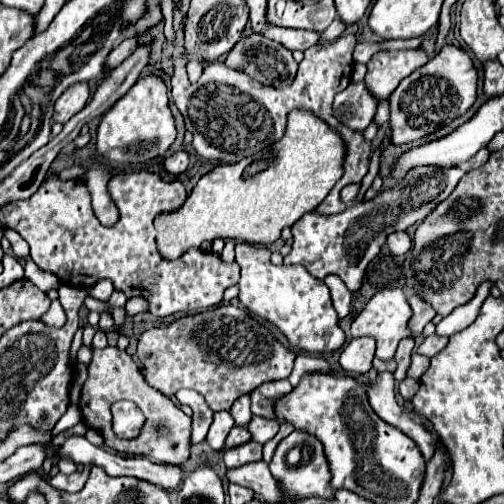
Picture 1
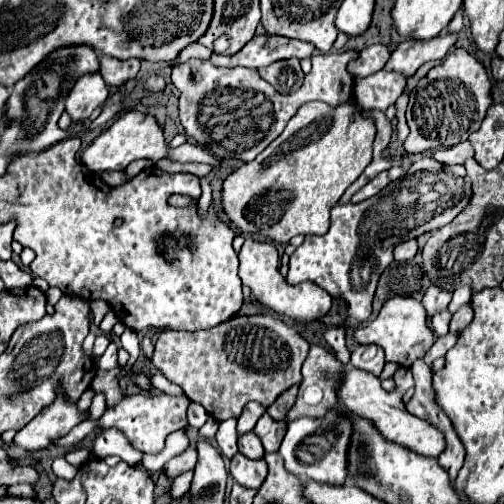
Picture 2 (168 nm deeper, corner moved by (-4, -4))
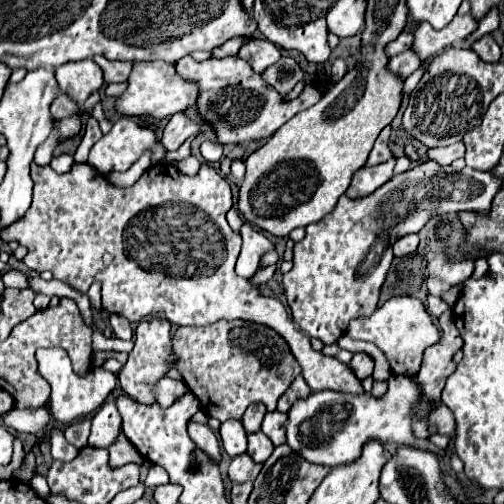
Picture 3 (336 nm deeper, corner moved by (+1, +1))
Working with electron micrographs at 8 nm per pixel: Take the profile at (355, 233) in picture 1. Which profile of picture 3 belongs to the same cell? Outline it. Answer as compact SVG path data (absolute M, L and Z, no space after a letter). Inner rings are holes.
M427 159L401 175L393 175L369 197L349 199L343 195L337 207L321 221L309 225L303 241L293 247L293 269L283 275L293 323L325 345L335 343L345 333L349 321L369 317L375 311L379 289L393 261L391 245L399 237L419 233L429 219L443 217L445 213L487 213L499 187L501 181L491 173L471 167L453 173Z

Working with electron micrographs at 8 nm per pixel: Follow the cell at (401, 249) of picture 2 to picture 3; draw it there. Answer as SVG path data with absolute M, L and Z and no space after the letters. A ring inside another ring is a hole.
M405 235L401 239L395 241L393 245L393 253L395 257L403 257L403 255L411 255L419 245L419 237L417 235Z

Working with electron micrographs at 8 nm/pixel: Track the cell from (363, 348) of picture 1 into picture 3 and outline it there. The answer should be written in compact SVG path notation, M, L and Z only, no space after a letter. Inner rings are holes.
M353 353L351 359L351 369L357 373L357 377L369 377L373 373L373 357L367 353Z

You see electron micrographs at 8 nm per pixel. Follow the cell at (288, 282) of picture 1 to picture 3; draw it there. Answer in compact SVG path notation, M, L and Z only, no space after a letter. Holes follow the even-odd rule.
M247 223L241 227L241 239L243 245L237 257L235 273L241 277L253 277L261 269L261 257L269 251L275 251L275 245Z

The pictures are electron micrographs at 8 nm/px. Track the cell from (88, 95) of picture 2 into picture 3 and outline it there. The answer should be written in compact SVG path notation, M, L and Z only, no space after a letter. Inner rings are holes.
M93 59L71 61L55 69L57 83L63 93L67 93L79 107L85 99L103 85L103 73Z

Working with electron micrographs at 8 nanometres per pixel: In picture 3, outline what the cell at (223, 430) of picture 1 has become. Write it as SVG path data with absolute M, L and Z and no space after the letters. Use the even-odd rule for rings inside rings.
M229 419L229 421L221 423L219 433L221 433L223 449L227 451L229 457L237 457L247 451L247 433L245 433L241 421Z

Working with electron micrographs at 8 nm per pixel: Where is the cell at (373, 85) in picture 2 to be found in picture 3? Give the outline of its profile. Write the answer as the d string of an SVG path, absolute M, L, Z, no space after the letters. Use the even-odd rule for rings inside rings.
M403 51L403 53L395 55L395 57L391 57L389 63L387 63L387 69L393 71L395 75L399 75L401 79L407 79L419 67L421 67L421 61L415 57L413 51Z

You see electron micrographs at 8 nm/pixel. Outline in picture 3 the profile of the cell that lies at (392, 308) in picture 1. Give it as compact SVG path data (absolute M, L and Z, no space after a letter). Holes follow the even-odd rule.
M407 295L391 297L371 317L353 319L347 327L347 335L351 339L369 341L369 343L377 345L385 353L393 373L395 375L409 375L409 377L417 375L425 347L439 341L439 329L435 327L431 315L425 311L425 305L419 299L407 297Z

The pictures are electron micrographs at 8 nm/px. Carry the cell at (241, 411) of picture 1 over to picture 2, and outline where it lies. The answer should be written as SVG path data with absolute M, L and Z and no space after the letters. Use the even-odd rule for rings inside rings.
M248 402L242 416L238 418L238 434L246 434L246 432L252 432L256 422L260 420L260 416L266 412L266 408L258 402Z

